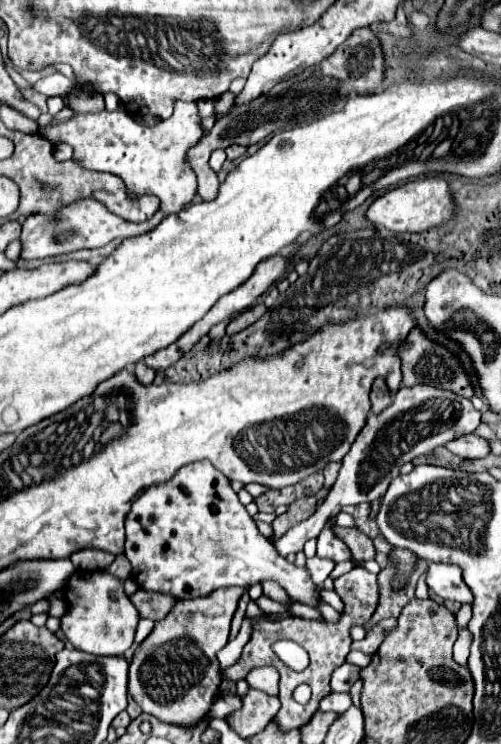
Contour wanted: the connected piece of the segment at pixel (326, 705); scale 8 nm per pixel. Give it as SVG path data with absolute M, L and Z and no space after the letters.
M329 694L323 702L321 702L321 706L319 706L319 710L323 710L323 712L345 712L347 708L351 706L351 694Z

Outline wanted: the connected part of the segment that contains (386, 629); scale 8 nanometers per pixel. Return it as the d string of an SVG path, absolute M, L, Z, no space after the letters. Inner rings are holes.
M395 618L381 620L381 622L379 622L377 626L373 626L373 628L371 628L371 632L365 636L365 638L367 638L365 642L361 640L361 642L359 642L359 646L355 646L357 642L353 642L353 646L351 646L351 648L353 648L353 650L361 650L361 652L369 652L369 654L373 654L373 652L381 646L381 642L389 636L389 632L393 630L389 620L395 620Z

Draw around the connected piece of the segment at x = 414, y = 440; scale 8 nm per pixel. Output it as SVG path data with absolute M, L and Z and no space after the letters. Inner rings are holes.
M415 384L401 386L393 396L391 406L387 406L379 414L369 414L363 430L353 442L351 450L343 458L343 466L339 470L337 482L333 484L325 502L317 508L315 516L299 522L289 532L285 532L275 548L281 558L287 554L297 554L303 550L303 544L311 538L317 538L329 518L335 518L337 512L347 504L359 502L375 502L385 496L389 482L399 474L399 468L405 462L411 462L417 456L427 456L437 446L443 446L451 438L471 434L481 424L481 412L473 408L469 398L453 394L449 390L431 386L431 384Z

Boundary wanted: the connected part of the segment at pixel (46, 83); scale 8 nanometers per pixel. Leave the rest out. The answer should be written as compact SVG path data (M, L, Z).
M53 74L53 76L47 76L47 78L41 78L35 86L33 86L37 92L45 94L45 96L57 96L57 94L65 94L69 90L73 90L73 84L67 76L63 74Z

